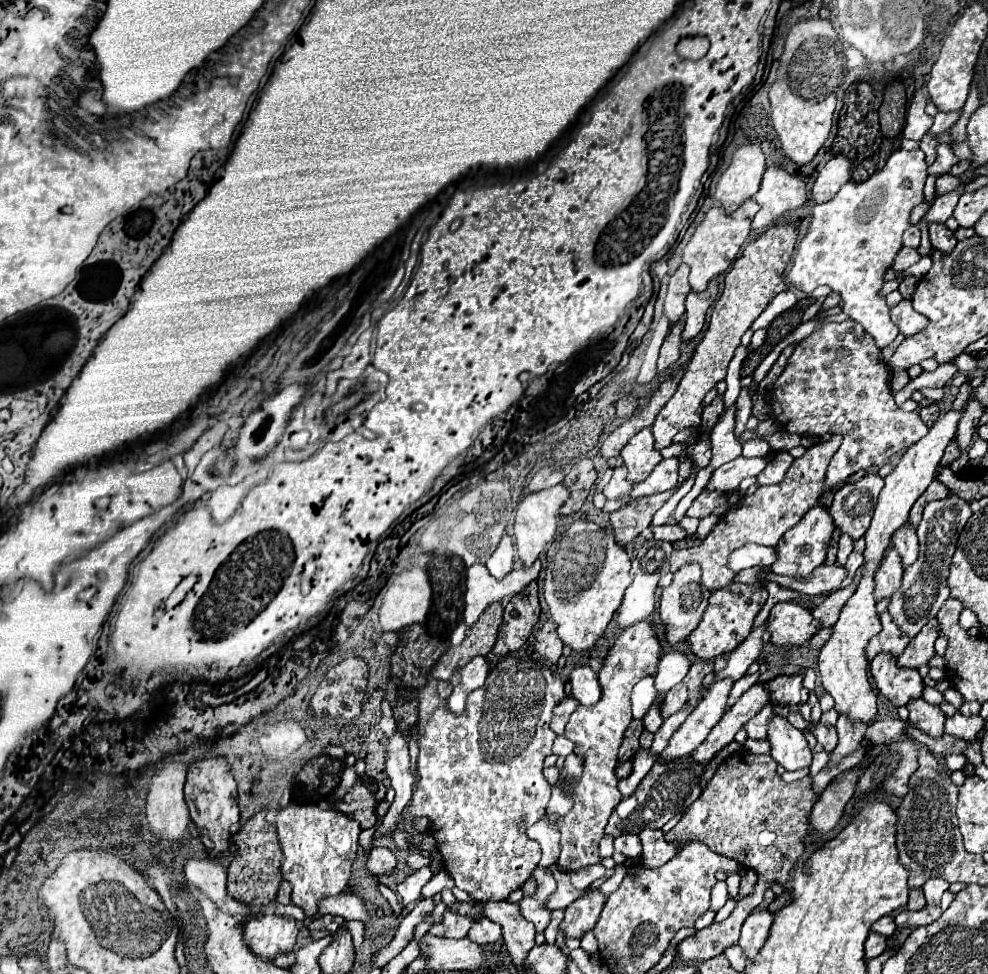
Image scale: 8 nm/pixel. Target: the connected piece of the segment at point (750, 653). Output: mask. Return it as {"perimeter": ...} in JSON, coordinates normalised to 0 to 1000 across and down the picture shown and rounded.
{"perimeter":[[[775,638],[773,642],[769,642],[769,644],[763,644],[761,650],[757,652],[757,656],[751,658],[751,660],[739,670],[735,685],[723,695],[723,699],[731,699],[731,697],[735,697],[735,695],[739,695],[739,697],[743,697],[743,699],[751,697],[751,695],[755,693],[755,687],[769,675],[769,668],[771,668],[771,662],[773,662],[771,650],[773,650],[775,646],[777,646],[777,638]]]}

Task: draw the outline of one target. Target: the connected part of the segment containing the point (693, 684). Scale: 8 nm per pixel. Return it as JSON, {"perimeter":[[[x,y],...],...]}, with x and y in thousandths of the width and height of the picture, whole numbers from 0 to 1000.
{"perimeter":[[[704,677],[696,689],[696,693],[692,695],[692,701],[696,703],[698,707],[698,720],[696,722],[702,722],[709,714],[709,707],[711,707],[711,697],[715,691],[721,689],[721,679],[713,679],[713,677]]]}

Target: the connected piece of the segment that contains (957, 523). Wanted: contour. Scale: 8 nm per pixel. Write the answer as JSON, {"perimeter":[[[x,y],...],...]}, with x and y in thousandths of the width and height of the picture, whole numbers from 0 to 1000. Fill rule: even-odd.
{"perimeter":[[[955,510],[951,514],[943,514],[937,518],[933,535],[927,543],[929,555],[931,555],[929,574],[915,586],[913,601],[905,609],[899,623],[905,640],[915,650],[919,650],[919,654],[925,654],[933,646],[933,642],[937,642],[943,633],[947,633],[953,619],[962,613],[957,594],[962,588],[964,570],[966,570],[966,553],[970,553],[970,547],[976,543],[982,529],[984,529],[982,518],[970,510]],[[917,617],[919,617],[919,631],[917,631]]]}

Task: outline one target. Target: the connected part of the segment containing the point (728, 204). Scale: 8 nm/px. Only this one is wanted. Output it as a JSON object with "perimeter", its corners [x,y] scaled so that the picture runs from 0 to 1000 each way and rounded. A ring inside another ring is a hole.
{"perimeter":[[[751,149],[743,155],[741,167],[731,178],[723,196],[735,219],[743,219],[755,204],[765,200],[773,174],[773,157],[767,149]]]}

